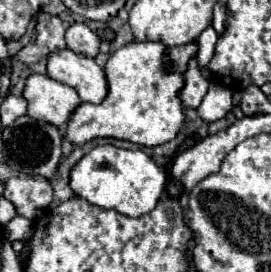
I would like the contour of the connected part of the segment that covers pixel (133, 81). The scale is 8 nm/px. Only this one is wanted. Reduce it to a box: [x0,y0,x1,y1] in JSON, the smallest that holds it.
[66,41,196,147]

